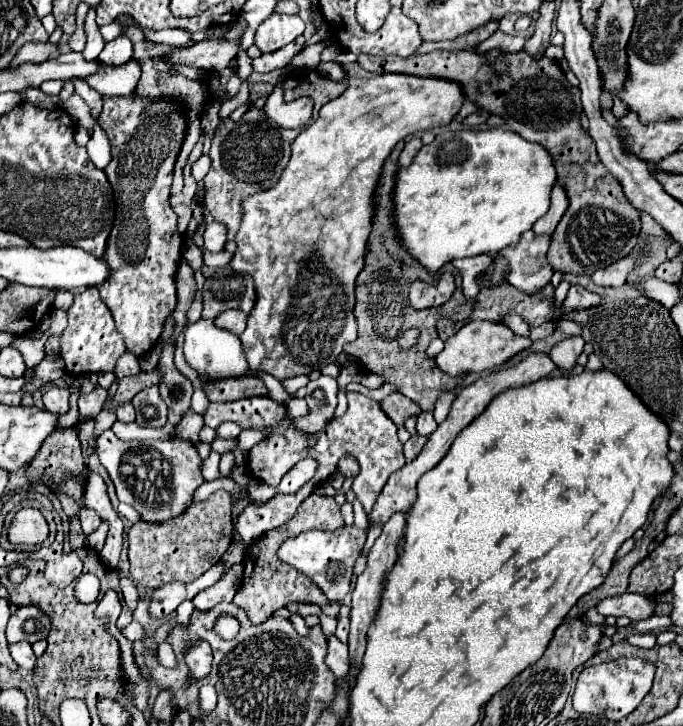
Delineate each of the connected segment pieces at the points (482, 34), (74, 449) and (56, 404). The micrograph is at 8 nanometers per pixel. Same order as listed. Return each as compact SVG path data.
M493 20L463 36L454 40L443 40L438 42L427 41L420 46L416 54L425 54L433 50L461 50L475 47L489 38L498 30L499 20Z
M80 422L76 426L70 426L70 428L60 428L56 432L52 432L52 436L48 436L48 440L44 440L40 452L36 454L36 460L32 460L32 464L26 466L26 474L28 474L28 480L32 484L40 482L42 474L48 474L50 480L56 484L58 492L62 494L68 494L72 496L80 510L84 508L84 486L86 486L86 476L84 472L90 472L90 466L84 462L84 452L82 452L82 446L80 446L80 438L78 438L78 432L80 432Z
M50 382L44 384L46 386L46 392L44 392L44 406L50 410L50 412L68 412L68 396L70 392L66 388L58 388L58 386L52 386Z

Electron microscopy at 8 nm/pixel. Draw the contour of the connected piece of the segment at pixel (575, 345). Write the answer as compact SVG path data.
M572 336L572 338L566 338L566 340L558 342L552 348L550 358L556 362L558 368L570 370L576 364L576 356L582 352L582 348L584 348L584 340L580 336Z

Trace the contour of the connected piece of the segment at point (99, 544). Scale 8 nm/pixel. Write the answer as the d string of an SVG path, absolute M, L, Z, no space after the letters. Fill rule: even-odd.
M102 522L102 526L88 536L88 546L90 546L92 550L100 552L100 550L104 548L104 544L106 544L106 532L108 532L108 524Z

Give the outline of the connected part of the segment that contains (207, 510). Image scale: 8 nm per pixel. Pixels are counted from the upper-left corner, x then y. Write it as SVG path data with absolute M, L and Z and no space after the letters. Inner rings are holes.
M225 490L210 494L204 502L190 506L184 516L166 522L136 522L128 532L128 558L132 580L146 588L168 582L192 582L210 566L220 562L232 542L231 496Z

